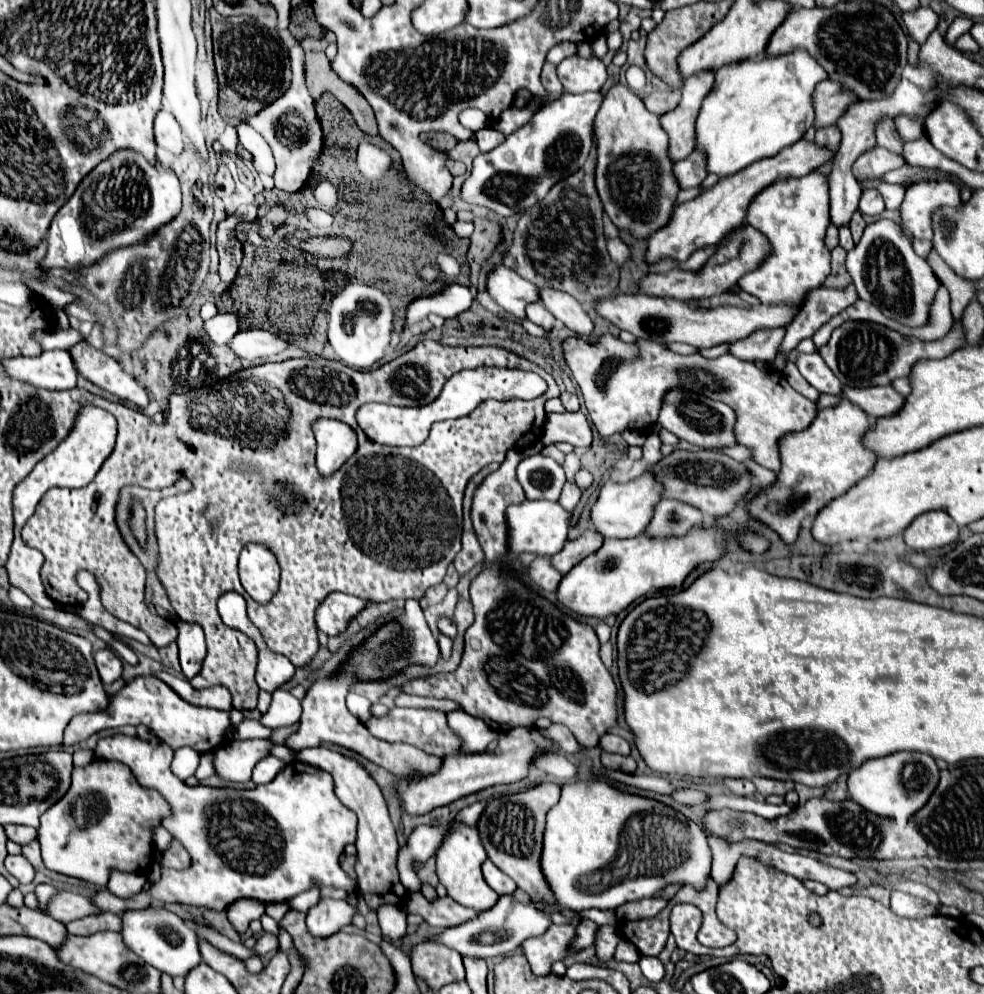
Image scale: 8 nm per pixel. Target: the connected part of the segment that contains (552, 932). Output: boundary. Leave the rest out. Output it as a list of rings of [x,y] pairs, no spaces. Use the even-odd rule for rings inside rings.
[[[561,910],[561,914],[565,918],[569,918],[567,924],[563,926],[549,926],[549,930],[537,938],[529,938],[521,944],[521,950],[525,954],[525,958],[531,964],[531,970],[537,976],[547,976],[549,968],[553,962],[557,960],[565,960],[577,954],[577,950],[573,950],[573,940],[575,940],[575,932],[577,926],[581,922],[579,912],[571,912],[571,910]]]

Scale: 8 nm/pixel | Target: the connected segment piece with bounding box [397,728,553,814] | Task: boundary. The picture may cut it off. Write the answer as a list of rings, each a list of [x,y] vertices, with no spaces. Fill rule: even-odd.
[[[513,728],[509,732],[501,732],[495,752],[445,756],[441,768],[435,774],[431,774],[427,778],[417,778],[413,782],[409,780],[407,784],[401,782],[397,788],[399,796],[401,796],[401,806],[407,814],[425,814],[437,806],[445,806],[457,798],[479,792],[481,788],[517,782],[527,776],[529,762],[531,762],[535,750],[541,750],[541,748],[553,748],[553,746],[541,738],[537,728]]]

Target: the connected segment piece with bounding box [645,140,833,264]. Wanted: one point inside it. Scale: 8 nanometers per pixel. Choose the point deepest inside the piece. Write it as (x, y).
(709, 218)

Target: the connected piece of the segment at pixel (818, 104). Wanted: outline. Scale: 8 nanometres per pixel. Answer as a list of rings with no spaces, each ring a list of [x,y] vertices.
[[[823,80],[813,90],[813,108],[815,108],[815,124],[813,128],[819,130],[821,126],[835,124],[843,110],[853,104],[853,94],[845,90],[841,84]]]

